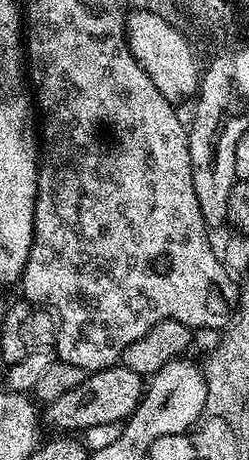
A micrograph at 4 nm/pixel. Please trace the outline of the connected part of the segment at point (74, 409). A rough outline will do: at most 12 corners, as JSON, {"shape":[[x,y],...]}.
{"shape":[[91,371],[45,404],[62,433],[121,424],[140,405],[143,376]]}

